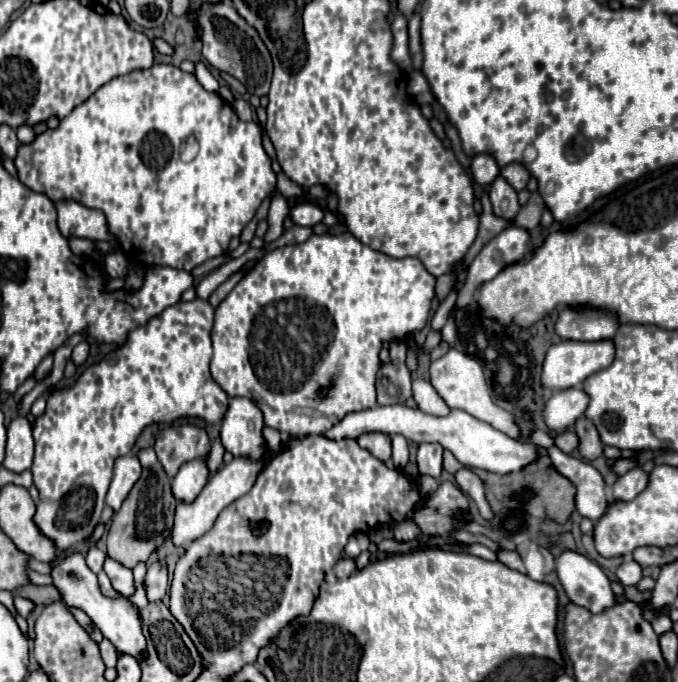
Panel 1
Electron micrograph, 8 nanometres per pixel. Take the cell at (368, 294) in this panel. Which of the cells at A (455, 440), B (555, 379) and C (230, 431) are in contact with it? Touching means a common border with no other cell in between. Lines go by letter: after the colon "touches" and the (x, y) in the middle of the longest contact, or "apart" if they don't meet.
A: touches (348, 414)
B: apart
C: touches (255, 405)

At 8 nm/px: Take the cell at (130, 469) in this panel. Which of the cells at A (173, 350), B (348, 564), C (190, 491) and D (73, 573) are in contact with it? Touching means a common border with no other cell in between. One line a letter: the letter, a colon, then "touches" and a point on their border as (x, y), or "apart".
A: touches (112, 475)
B: apart
C: apart
D: apart

